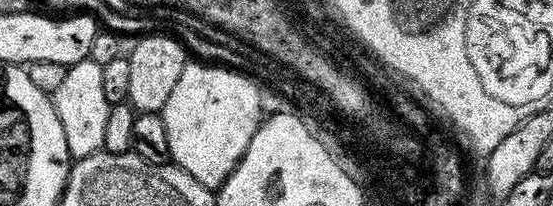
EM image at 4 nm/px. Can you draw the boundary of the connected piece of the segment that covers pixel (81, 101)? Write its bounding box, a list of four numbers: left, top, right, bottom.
[50,57,110,159]

